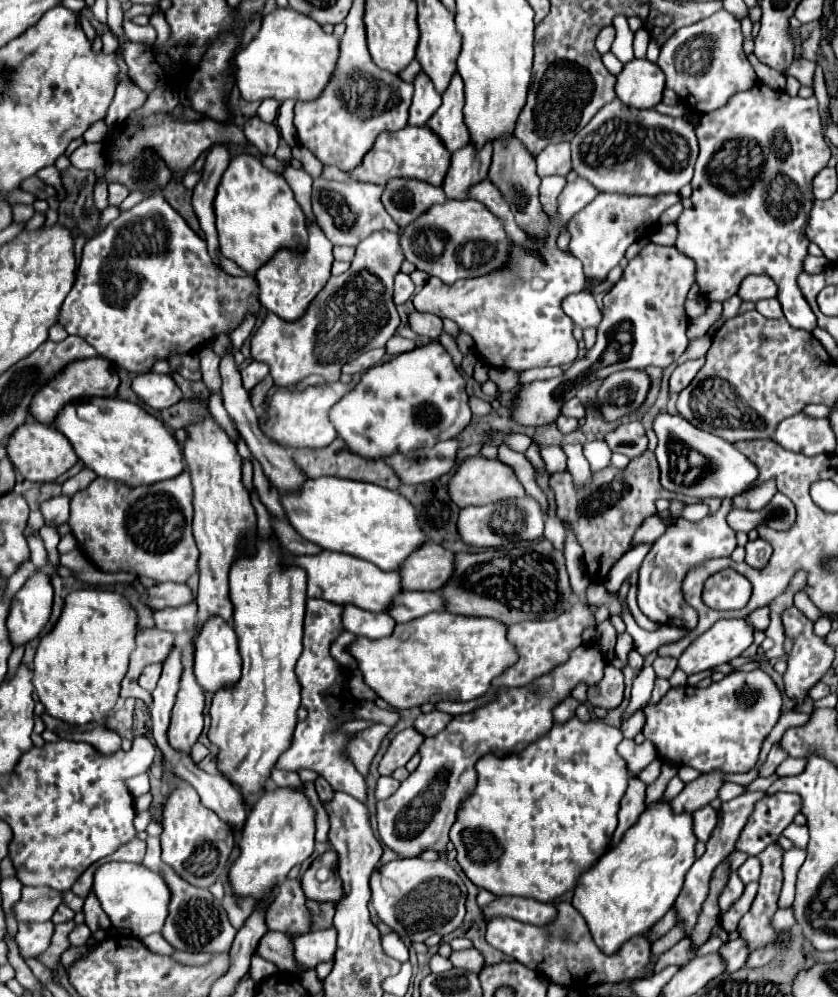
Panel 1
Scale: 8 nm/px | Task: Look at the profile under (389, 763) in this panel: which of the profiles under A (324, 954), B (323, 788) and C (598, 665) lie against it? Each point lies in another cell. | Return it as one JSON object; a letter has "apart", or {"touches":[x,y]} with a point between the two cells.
{"A":"apart","B":"apart","C":{"touches":[420,744]}}

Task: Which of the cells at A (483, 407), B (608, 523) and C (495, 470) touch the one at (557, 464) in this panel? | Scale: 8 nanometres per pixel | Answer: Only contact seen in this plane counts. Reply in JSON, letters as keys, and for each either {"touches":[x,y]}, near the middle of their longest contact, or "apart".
{"A":"apart","B":{"touches":[558,471]},"C":"apart"}

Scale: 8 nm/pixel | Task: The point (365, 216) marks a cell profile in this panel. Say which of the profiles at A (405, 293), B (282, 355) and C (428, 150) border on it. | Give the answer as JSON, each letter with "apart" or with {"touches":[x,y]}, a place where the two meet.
{"A":"apart","B":{"touches":[377,231]},"C":{"touches":[366,183]}}

